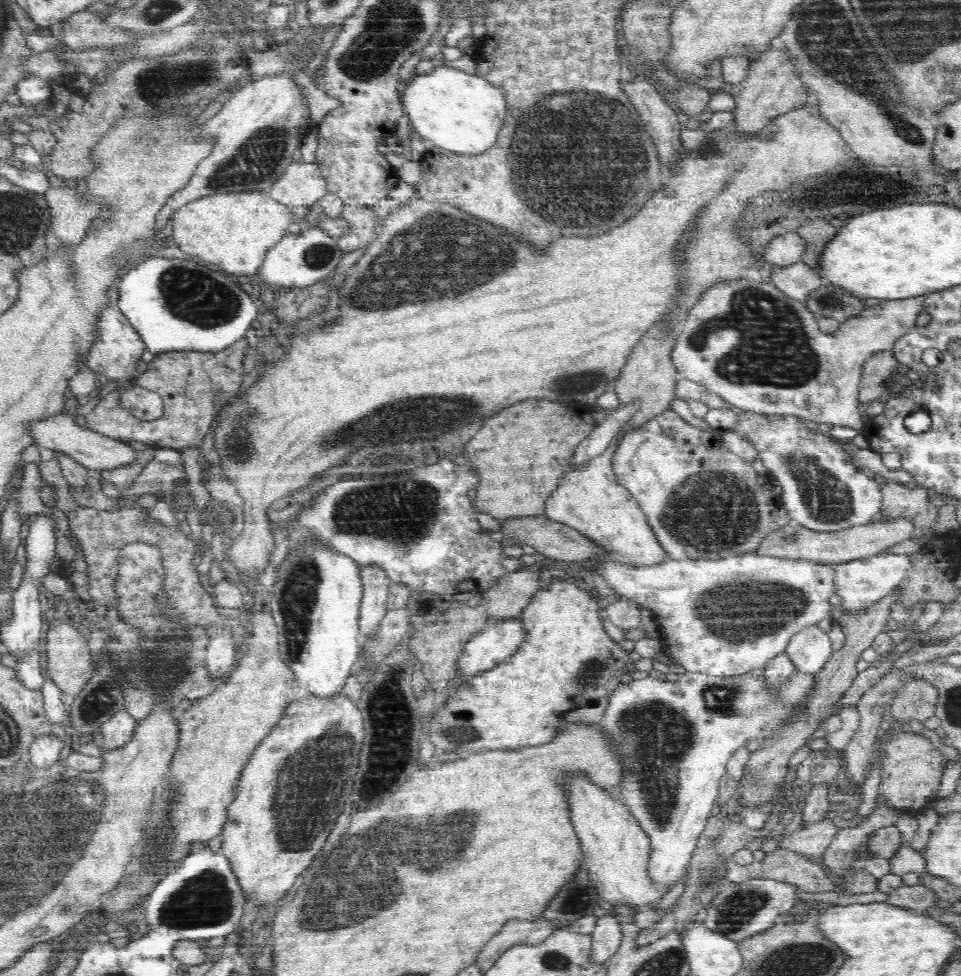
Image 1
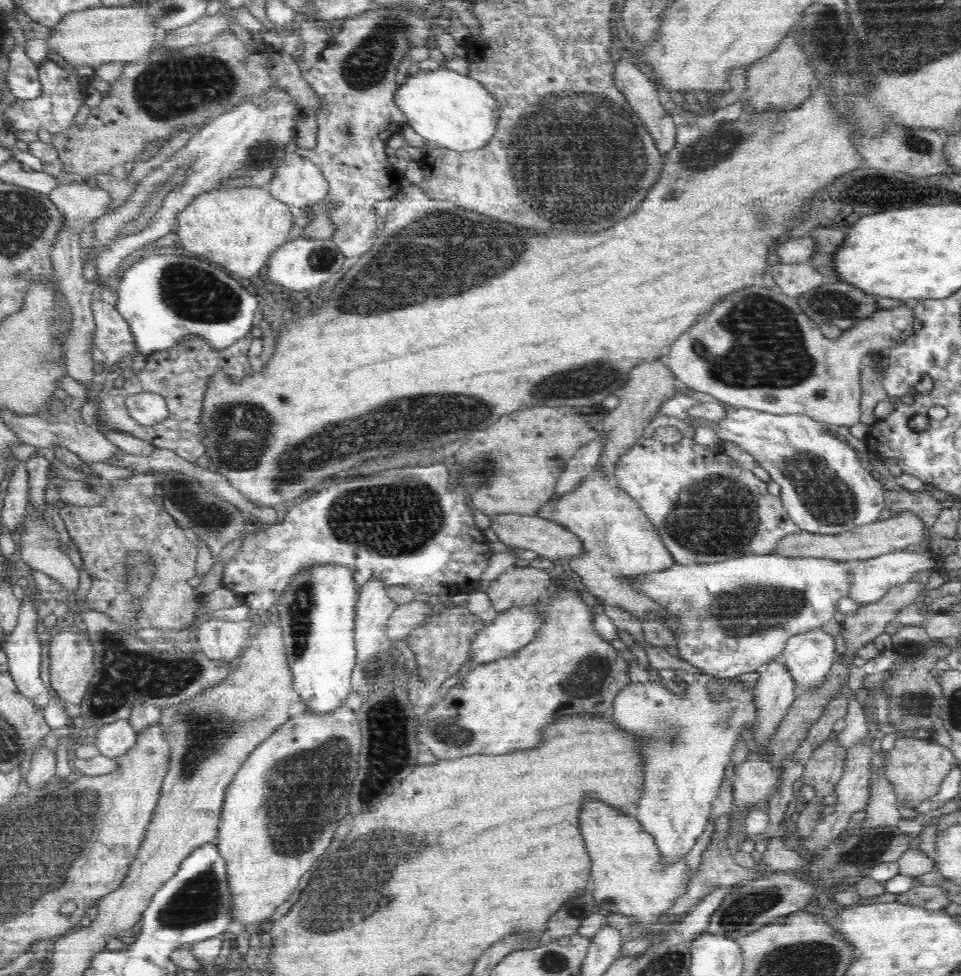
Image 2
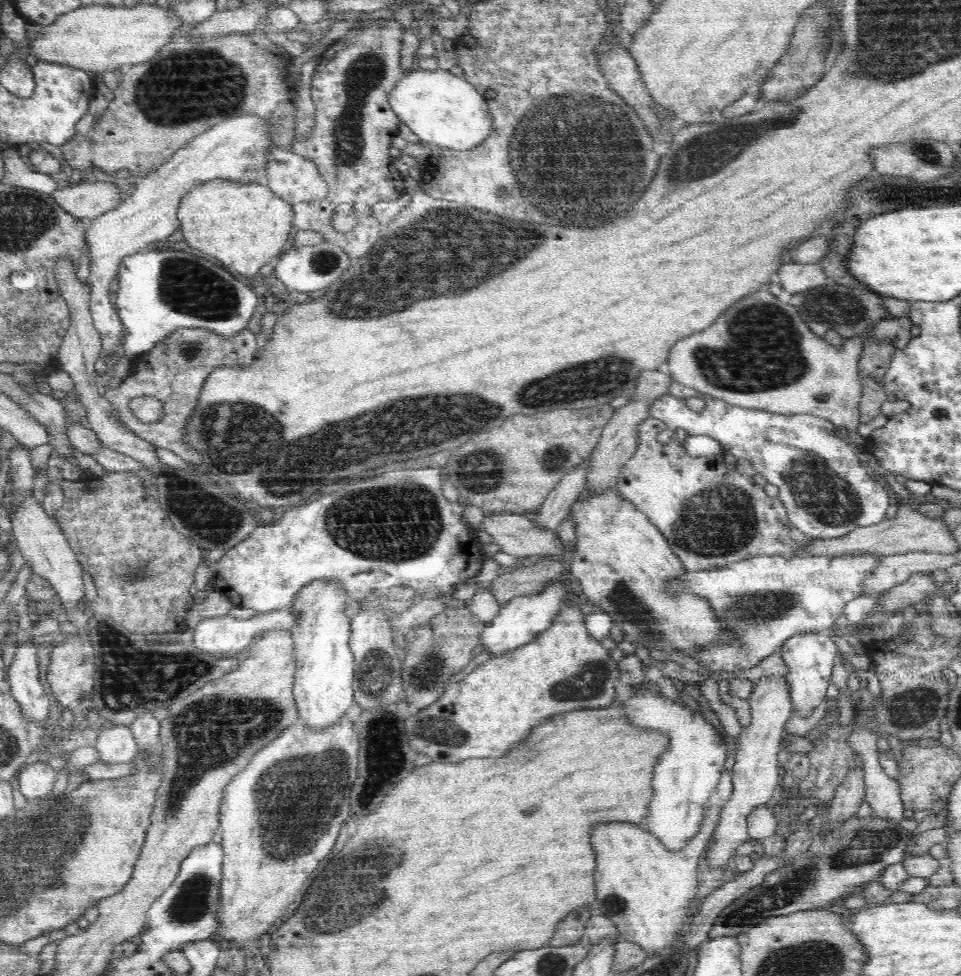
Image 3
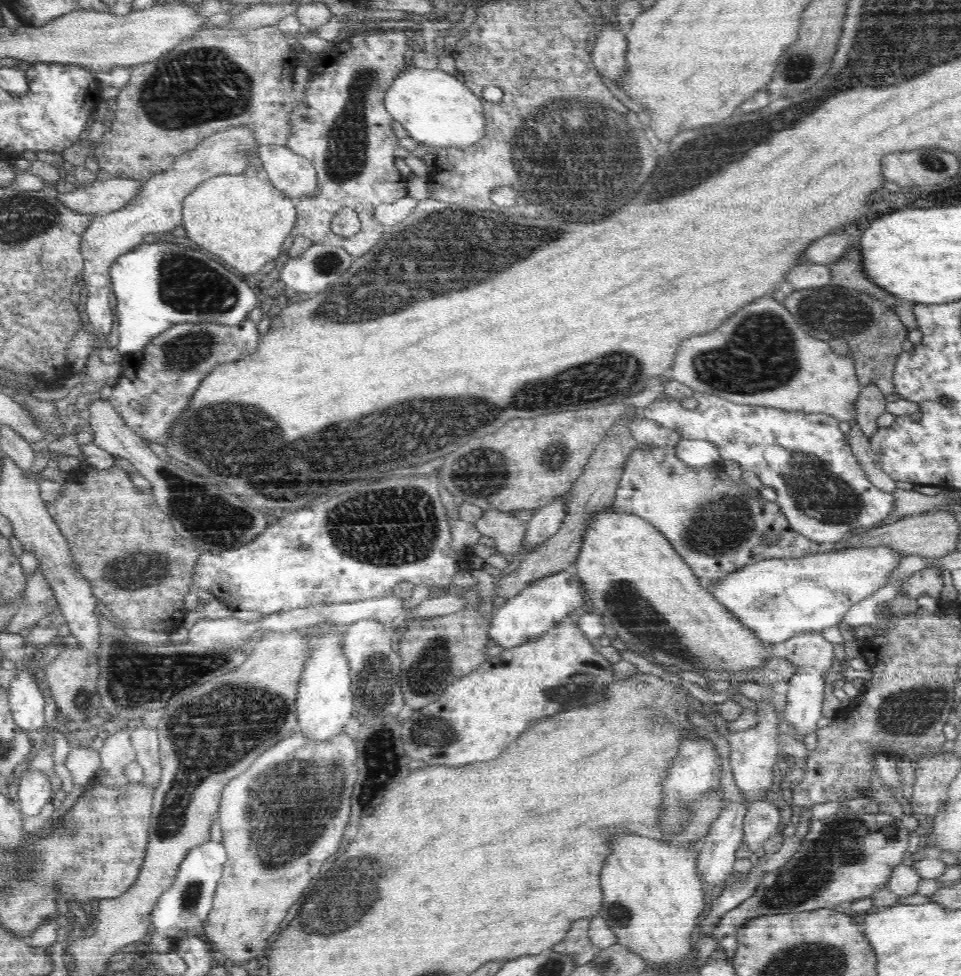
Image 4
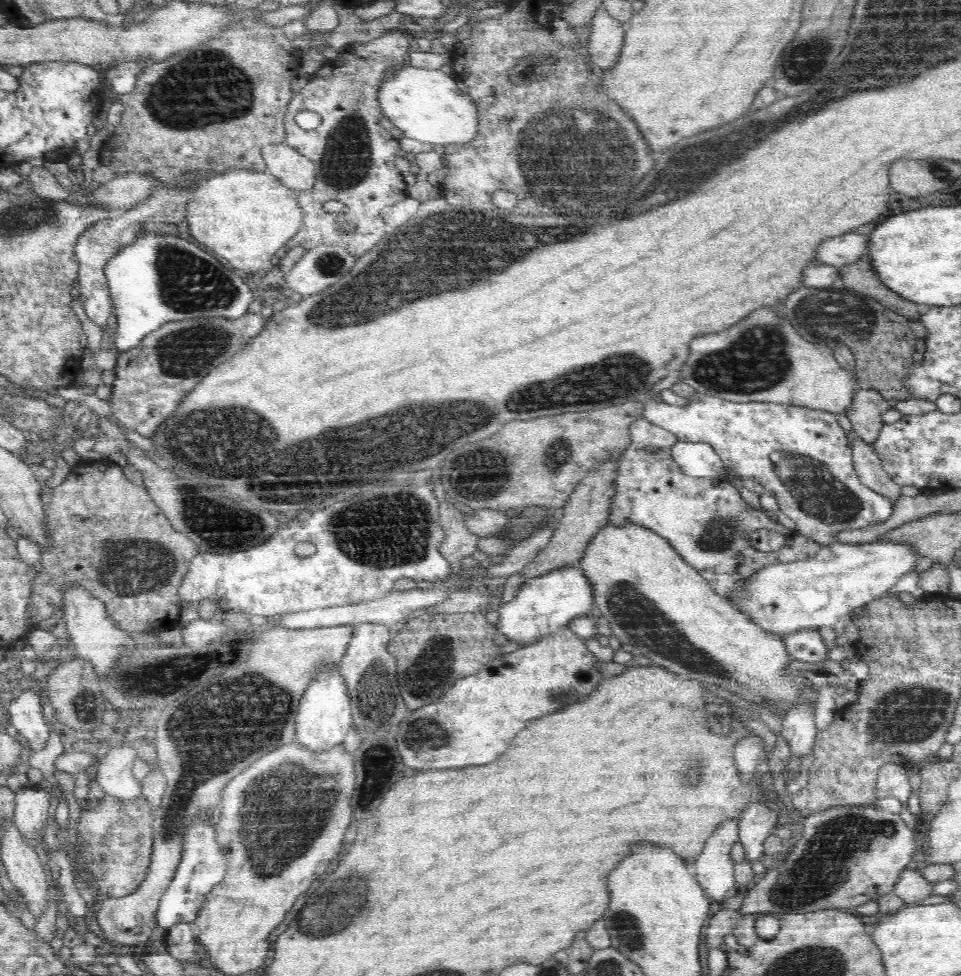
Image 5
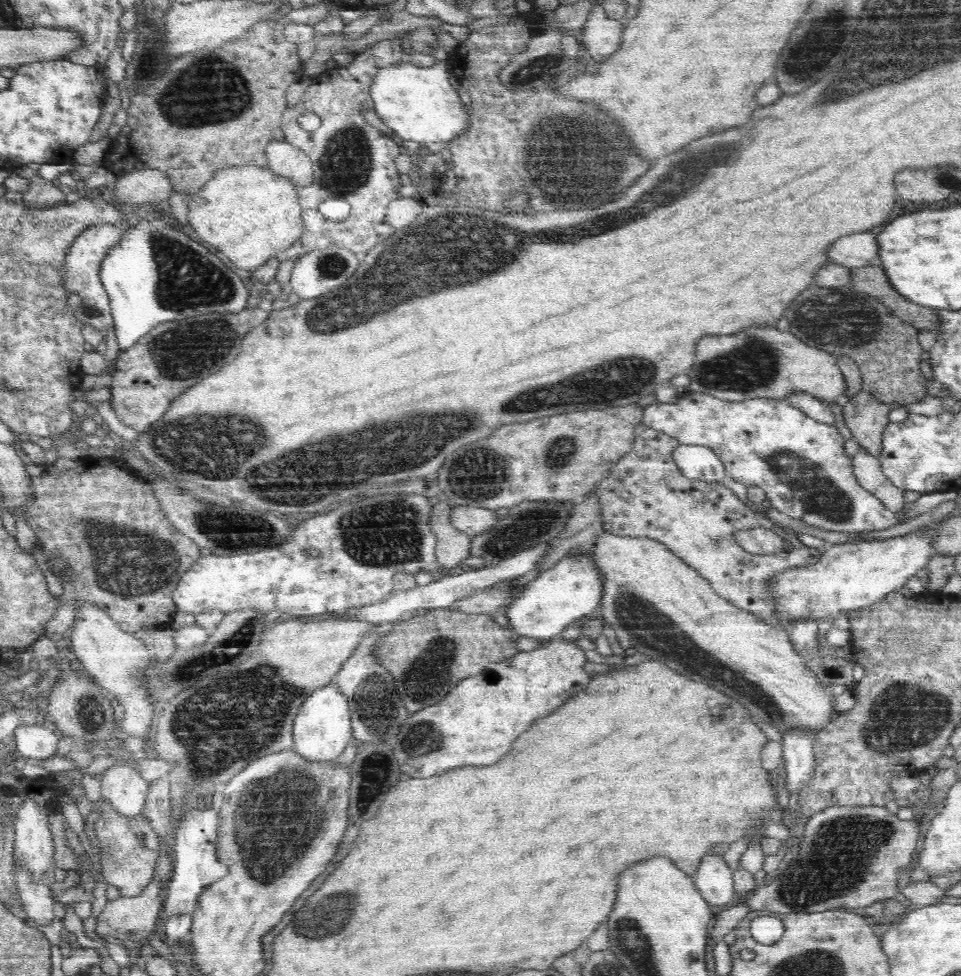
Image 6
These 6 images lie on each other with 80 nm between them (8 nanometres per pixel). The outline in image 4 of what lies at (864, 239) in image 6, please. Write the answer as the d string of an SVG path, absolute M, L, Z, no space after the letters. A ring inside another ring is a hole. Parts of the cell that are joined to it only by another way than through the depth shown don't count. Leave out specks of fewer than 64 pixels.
M824 236L818 242L814 242L808 252L806 252L806 260L810 260L812 264L836 265L841 257L847 253L846 250L852 246L852 241L846 236Z

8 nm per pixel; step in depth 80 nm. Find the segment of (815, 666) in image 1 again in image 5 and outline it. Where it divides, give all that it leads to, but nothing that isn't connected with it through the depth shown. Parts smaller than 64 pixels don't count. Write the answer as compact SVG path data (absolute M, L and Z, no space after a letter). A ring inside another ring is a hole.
M818 630L792 632L784 640L791 660L799 660L805 664L820 664L828 659L830 645L822 640ZM800 702L784 713L782 720L780 735L788 743L791 755L801 759L810 754L815 746L818 731L814 725L815 706L811 702Z

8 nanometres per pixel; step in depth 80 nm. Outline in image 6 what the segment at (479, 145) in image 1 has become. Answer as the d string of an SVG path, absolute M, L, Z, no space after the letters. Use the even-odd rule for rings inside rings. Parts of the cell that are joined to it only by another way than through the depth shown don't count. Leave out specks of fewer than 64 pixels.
M443 43L435 45L436 63L420 67L406 61L378 71L369 93L374 112L403 141L417 143L450 142L470 128L468 103L455 84Z

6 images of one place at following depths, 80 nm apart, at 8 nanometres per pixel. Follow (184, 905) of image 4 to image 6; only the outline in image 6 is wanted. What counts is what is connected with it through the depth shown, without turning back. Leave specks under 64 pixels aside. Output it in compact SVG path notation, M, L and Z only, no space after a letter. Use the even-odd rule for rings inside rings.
M210 803L200 804L190 812L184 813L177 822L175 832L175 856L173 874L170 880L169 896L166 898L166 917L175 914L192 914L197 898L204 887L224 876L227 866L216 858L218 813Z

